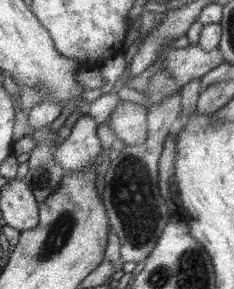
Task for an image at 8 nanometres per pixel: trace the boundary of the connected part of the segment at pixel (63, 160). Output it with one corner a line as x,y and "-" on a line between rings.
82,115
73,125
71,134
63,139
54,155
54,160
66,172
89,169
101,154
100,139
94,117

